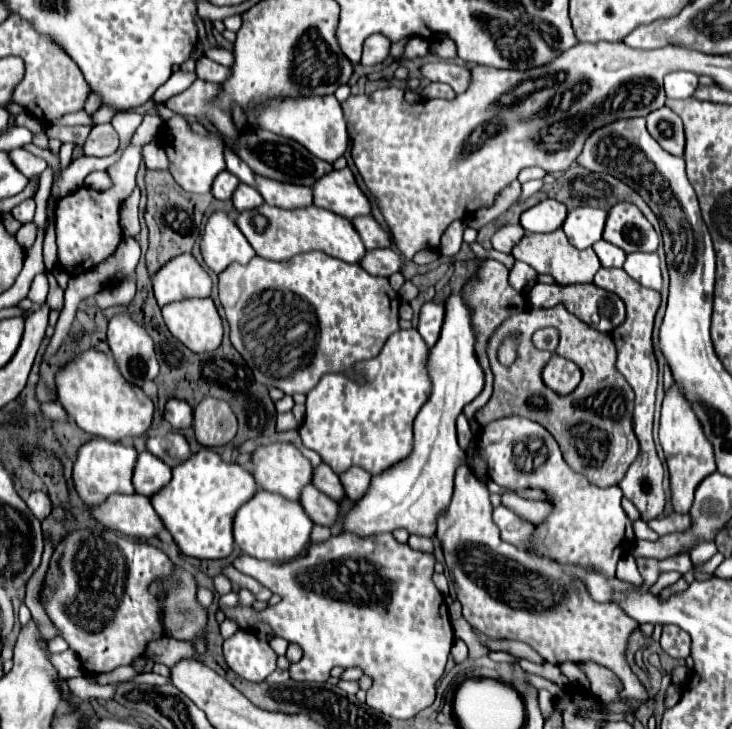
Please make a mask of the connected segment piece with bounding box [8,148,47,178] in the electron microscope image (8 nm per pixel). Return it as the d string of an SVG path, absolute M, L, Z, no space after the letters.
M16 148L16 150L10 150L8 156L12 156L12 162L16 164L16 168L26 176L30 178L34 172L36 174L42 174L46 170L47 164L42 158L26 152L24 148Z

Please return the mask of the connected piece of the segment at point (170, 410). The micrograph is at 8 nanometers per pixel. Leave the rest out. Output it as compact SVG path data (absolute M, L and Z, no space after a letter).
M168 400L166 408L164 408L164 420L170 422L170 426L174 430L182 430L182 428L190 428L192 426L192 408L184 402L184 400Z

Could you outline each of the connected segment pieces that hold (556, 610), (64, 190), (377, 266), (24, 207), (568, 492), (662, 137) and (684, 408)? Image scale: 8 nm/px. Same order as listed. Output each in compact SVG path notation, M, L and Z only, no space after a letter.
M460 466L454 480L454 496L446 510L446 516L438 520L438 540L442 542L442 550L446 556L446 566L450 578L454 582L456 598L462 604L462 616L472 624L474 630L482 632L490 640L520 640L532 646L546 662L562 664L562 662L596 662L612 670L622 682L624 690L620 696L638 700L646 706L648 695L644 686L640 686L636 674L630 670L626 662L628 636L636 630L638 622L632 620L622 608L616 604L598 604L588 596L588 590L580 580L572 580L560 564L552 564L550 560L540 560L530 556L524 550L516 550L512 544L504 542L498 534L496 524L492 522L492 504L490 494L482 482L478 482L468 466Z
M118 150L116 154L108 156L108 158L90 158L90 156L80 156L74 158L58 176L58 180L54 180L52 184L52 196L54 198L64 198L76 190L82 188L82 180L94 172L94 170L106 170L110 164L114 164L120 158L122 150Z
M386 248L386 250L366 252L358 264L372 276L386 276L388 278L394 272L400 272L402 258L400 258L398 252Z
M28 198L28 200L24 200L22 204L18 204L16 208L12 208L12 216L20 222L20 224L26 224L26 222L32 222L32 218L34 218L34 200L32 198Z
M506 416L482 426L478 444L484 452L490 478L504 488L524 490L540 488L552 502L554 512L544 524L536 526L536 548L548 550L560 564L580 564L580 568L600 568L604 576L614 576L618 560L632 548L632 522L620 506L622 490L618 486L598 488L576 474L562 458L562 452L550 432L522 416Z
M666 106L650 112L646 116L650 136L670 154L682 156L684 154L684 128L682 120Z
M672 384L672 388L666 392L664 402L662 402L662 416L660 416L660 432L658 440L662 444L668 472L670 472L670 500L672 508L678 514L686 514L694 502L694 492L698 484L712 472L716 472L716 462L714 462L714 452L712 444L706 440L702 426L698 418L692 412L692 406L686 398L682 398L680 388Z

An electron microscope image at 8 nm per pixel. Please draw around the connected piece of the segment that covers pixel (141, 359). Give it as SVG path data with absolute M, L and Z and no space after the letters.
M116 314L108 324L108 344L118 362L122 376L136 386L158 376L158 360L152 338L144 326L134 322L128 314Z

